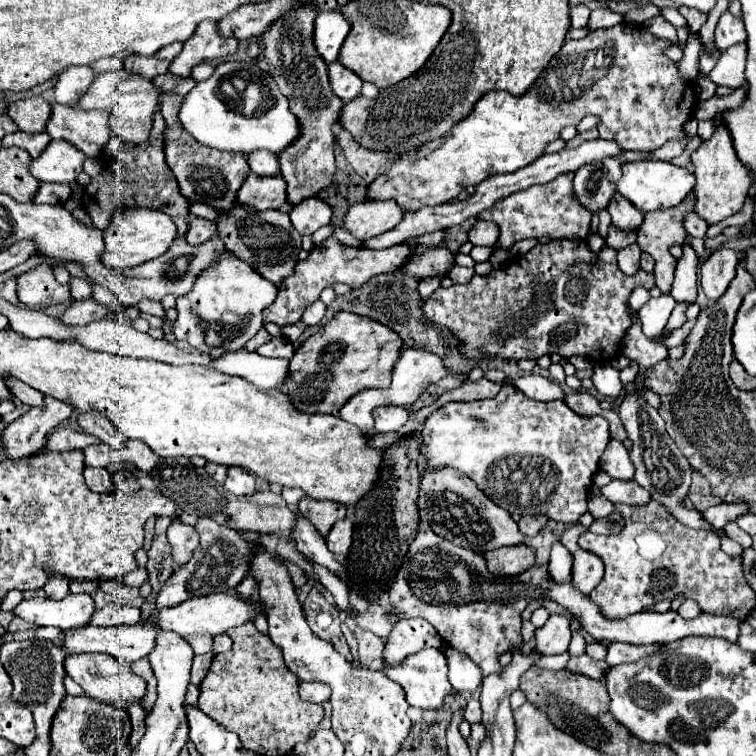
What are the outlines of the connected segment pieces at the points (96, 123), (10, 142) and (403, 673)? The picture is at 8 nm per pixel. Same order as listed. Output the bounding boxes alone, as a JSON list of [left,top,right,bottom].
[[46,102,110,158],[2,132,50,158],[372,648,452,710]]

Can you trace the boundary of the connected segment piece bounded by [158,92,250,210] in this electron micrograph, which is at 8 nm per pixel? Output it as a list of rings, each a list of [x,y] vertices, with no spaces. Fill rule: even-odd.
[[[162,92],[160,94],[160,104],[158,110],[164,116],[166,130],[164,130],[164,154],[166,154],[166,164],[174,172],[180,192],[190,198],[192,202],[208,202],[210,206],[218,210],[230,210],[234,206],[234,194],[238,192],[238,186],[246,180],[250,174],[250,168],[246,164],[244,154],[230,154],[224,150],[214,150],[210,146],[202,146],[196,138],[192,138],[184,128],[178,118],[180,106],[184,102],[184,96],[178,96],[174,92]]]

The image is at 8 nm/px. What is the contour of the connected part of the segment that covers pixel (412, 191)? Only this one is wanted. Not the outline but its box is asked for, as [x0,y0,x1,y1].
[366,22,696,213]

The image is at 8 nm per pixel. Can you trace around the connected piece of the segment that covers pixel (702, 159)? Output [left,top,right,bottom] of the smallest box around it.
[692,112,752,224]

